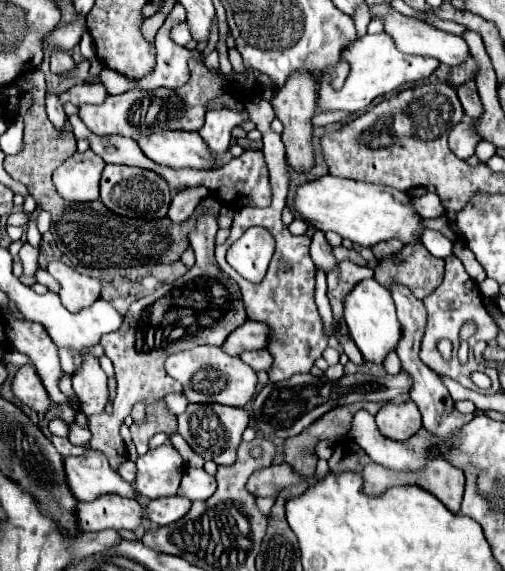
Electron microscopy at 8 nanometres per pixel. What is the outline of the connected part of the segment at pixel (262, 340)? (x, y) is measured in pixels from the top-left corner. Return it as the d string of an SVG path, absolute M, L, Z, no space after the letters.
M247 320L243 326L239 326L235 332L231 332L231 336L227 338L227 342L221 346L225 352L231 354L241 354L243 350L261 350L267 348L269 342L269 328L263 322L255 322L255 320Z

